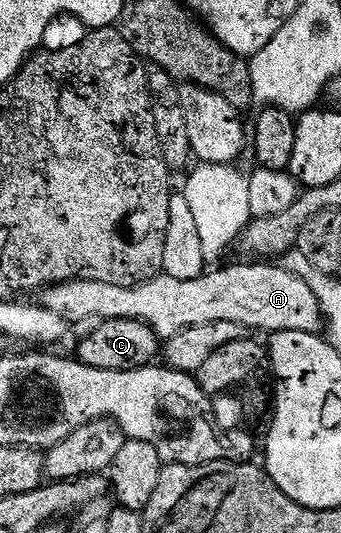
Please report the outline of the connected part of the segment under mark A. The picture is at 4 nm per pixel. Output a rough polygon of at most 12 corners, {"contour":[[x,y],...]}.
{"contour":[[282,265],[227,266],[133,286],[57,282],[66,320],[138,318],[160,339],[193,324],[319,334],[305,280]]}

